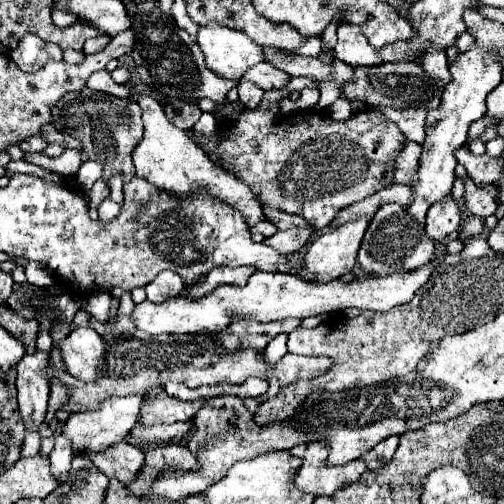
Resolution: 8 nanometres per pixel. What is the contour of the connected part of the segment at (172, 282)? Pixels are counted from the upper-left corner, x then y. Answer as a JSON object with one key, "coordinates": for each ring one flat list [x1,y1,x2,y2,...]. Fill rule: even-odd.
{"coordinates":[[162,271,162,273,146,287,146,293,148,293,148,299,150,299,150,301,160,303,160,301,166,301,168,297,180,295,182,289,184,289,184,283,182,283,180,275,174,275,172,271]]}

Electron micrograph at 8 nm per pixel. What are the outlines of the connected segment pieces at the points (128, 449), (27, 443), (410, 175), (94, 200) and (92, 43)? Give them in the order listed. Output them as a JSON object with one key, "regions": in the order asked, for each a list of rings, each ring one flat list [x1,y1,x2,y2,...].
{"regions":[[[124,441,116,445,116,459,108,459,106,451,86,453,86,457,94,465,98,465,102,473,118,479,124,485,134,481,134,475,138,475,138,471,142,469,142,463,144,463,144,453,138,447,134,447,130,443,124,443]],[[28,429,26,433,26,439,22,443,22,451,20,451,20,457,30,457,30,455,38,455,40,453,40,435,38,431,34,429]],[[406,141,404,151,396,161,394,183,410,183,410,179,414,179,414,171,418,171,418,151,422,151,418,143]],[[96,181,92,185,92,189,86,191,86,197,88,197,88,205,90,207,98,207,108,195,110,195,110,191,108,191,108,187,102,181]],[[100,35,100,37,96,37,96,39,88,39,86,45,84,45,84,53,86,53,86,55,98,53,98,51,102,51,108,43,110,43,110,37,108,37,108,35]]]}

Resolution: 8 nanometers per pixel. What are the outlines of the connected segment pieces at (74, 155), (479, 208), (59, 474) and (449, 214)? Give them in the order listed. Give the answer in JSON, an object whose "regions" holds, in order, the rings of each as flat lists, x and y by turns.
{"regions":[[[66,149,56,159,50,159,50,157,44,159,44,169,50,169,50,171,60,173,64,177,76,177,80,165,82,165,82,159,80,159,80,153,76,149]],[[466,179,464,187,464,207,468,215,494,215,494,211,498,209,498,195,494,195,494,187,478,187,472,179]],[[64,435,56,437,56,445,50,453,50,471,58,483,64,483,70,473,70,463,72,463,72,449,70,441]],[[456,201,434,203,426,215,426,237,432,241,442,241,450,233,458,231,462,223,462,209]]]}

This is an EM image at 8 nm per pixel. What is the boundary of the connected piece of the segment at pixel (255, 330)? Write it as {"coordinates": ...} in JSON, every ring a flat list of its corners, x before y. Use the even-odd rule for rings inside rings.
{"coordinates":[[286,319,286,321,274,321,274,323,234,321,216,337,228,351,246,349,246,347,262,351,278,333,292,333,298,325,300,325,298,319]]}

